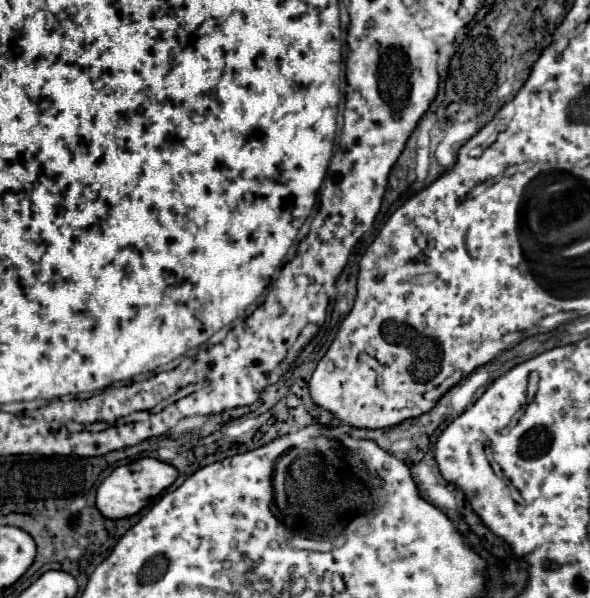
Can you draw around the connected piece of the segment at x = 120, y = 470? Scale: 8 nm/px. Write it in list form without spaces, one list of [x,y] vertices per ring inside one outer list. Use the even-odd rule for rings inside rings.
[[[144,457],[142,463],[136,465],[136,469],[132,469],[132,465],[116,467],[98,487],[96,507],[108,519],[122,519],[122,517],[136,515],[138,511],[148,507],[162,491],[166,491],[176,477],[178,477],[178,469],[174,465],[152,457]]]

